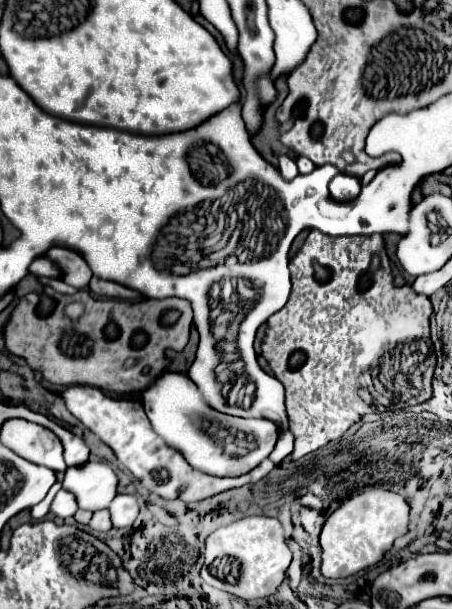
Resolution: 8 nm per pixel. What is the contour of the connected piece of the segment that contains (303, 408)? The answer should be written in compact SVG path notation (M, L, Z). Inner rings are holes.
M310 230L304 246L300 248L300 252L290 260L290 272L292 272L292 294L290 300L286 302L286 306L282 310L278 310L266 324L266 336L262 342L262 356L268 360L274 376L284 384L286 388L286 410L288 410L288 418L290 418L290 432L294 434L294 452L290 454L292 460L300 460L302 456L326 446L328 442L340 438L352 424L356 424L364 414L368 412L376 412L376 406L364 398L364 372L382 358L382 354L386 350L394 350L400 344L410 344L410 342L426 342L428 344L428 354L434 354L432 350L432 342L430 342L430 314L432 314L432 304L426 296L416 294L410 286L402 286L396 288L394 280L392 280L392 272L390 272L390 260L384 248L384 240L378 234L372 234L372 246L362 246L363 236L326 236L320 230Z

